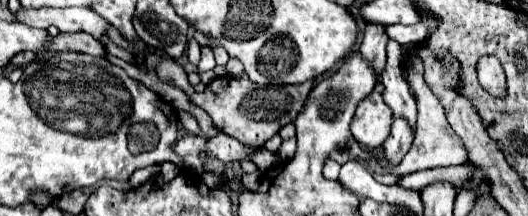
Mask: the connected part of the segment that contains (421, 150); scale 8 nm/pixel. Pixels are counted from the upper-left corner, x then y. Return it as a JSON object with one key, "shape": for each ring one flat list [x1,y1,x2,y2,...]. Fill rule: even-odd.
{"shape":[[414,57,414,61,410,61,410,69,408,69,408,83,410,83,410,89,416,93,416,103,418,103,418,123,416,123,416,137,414,137,412,149,406,153,402,163,392,169,398,175,434,169,434,167,450,167,450,165,466,165,468,163,468,151,464,149,464,143,460,141,460,137,456,137,452,127,448,125,444,109,442,109,440,101,436,99,436,95,428,89,428,85,424,85,420,63,422,61,418,61]]}

